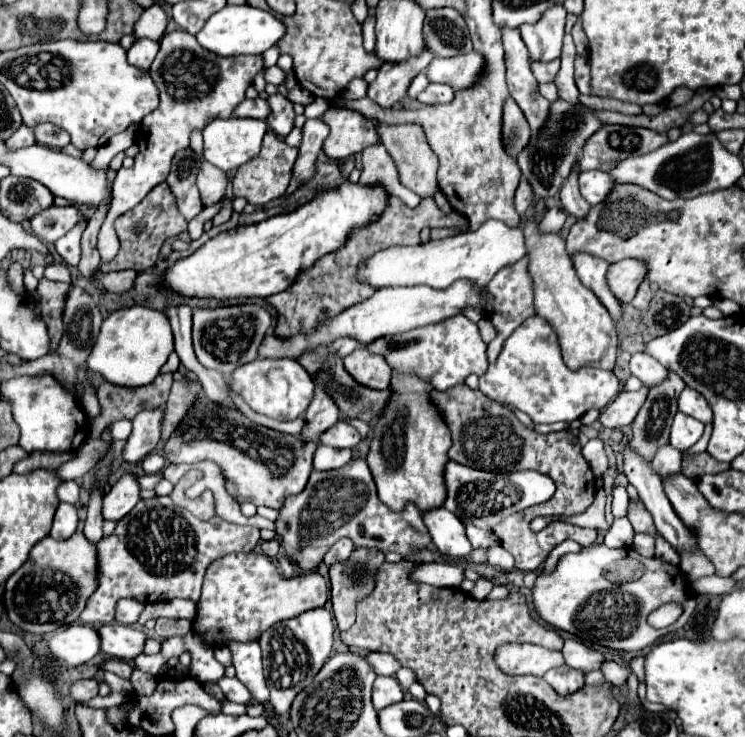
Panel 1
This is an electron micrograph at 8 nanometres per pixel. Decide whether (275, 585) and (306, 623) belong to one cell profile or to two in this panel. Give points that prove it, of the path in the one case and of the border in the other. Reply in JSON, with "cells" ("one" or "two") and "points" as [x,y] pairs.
{"cells":"two","points":[[258,641],[263,632],[266,632],[273,624],[297,618],[297,616],[309,610],[323,607]]}

